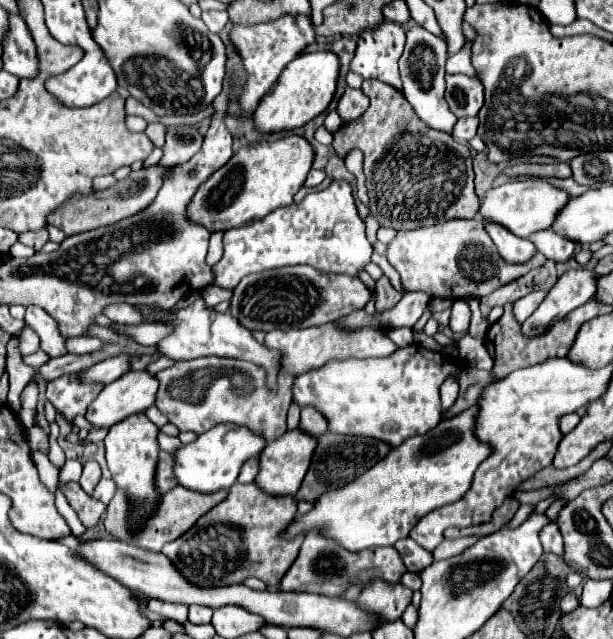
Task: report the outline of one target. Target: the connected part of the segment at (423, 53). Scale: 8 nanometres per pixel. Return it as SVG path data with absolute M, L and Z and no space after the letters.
M412 25L406 31L406 47L400 57L400 75L404 83L404 97L414 107L418 117L426 121L432 129L452 133L456 125L456 117L450 111L444 99L444 63L446 63L446 41L442 37L432 35L424 27Z

